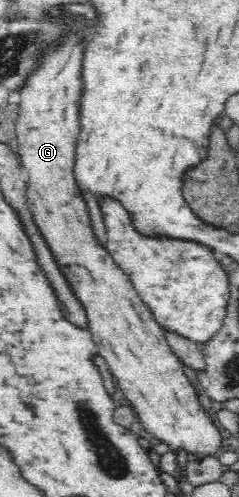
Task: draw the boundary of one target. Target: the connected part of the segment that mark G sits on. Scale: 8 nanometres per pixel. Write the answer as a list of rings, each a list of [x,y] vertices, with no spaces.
[[[86,16],[78,17],[74,25],[70,25],[70,33],[62,37],[62,45],[50,49],[30,77],[21,85],[16,96],[20,103],[19,118],[16,129],[19,141],[18,154],[22,169],[28,174],[27,201],[36,226],[40,229],[44,240],[54,255],[62,274],[70,284],[70,289],[86,309],[88,329],[98,344],[98,352],[112,375],[116,377],[120,391],[132,401],[136,411],[140,413],[142,423],[154,435],[158,435],[168,445],[176,447],[176,451],[190,451],[207,456],[217,455],[223,450],[222,432],[219,425],[212,425],[212,419],[206,416],[199,402],[195,386],[184,374],[184,363],[178,359],[176,352],[166,340],[167,329],[156,322],[154,312],[138,295],[136,286],[120,268],[114,257],[106,250],[106,245],[98,239],[88,208],[86,197],[76,178],[76,149],[82,137],[82,99],[84,99],[84,61],[86,61],[86,45],[88,29],[92,20]]]

